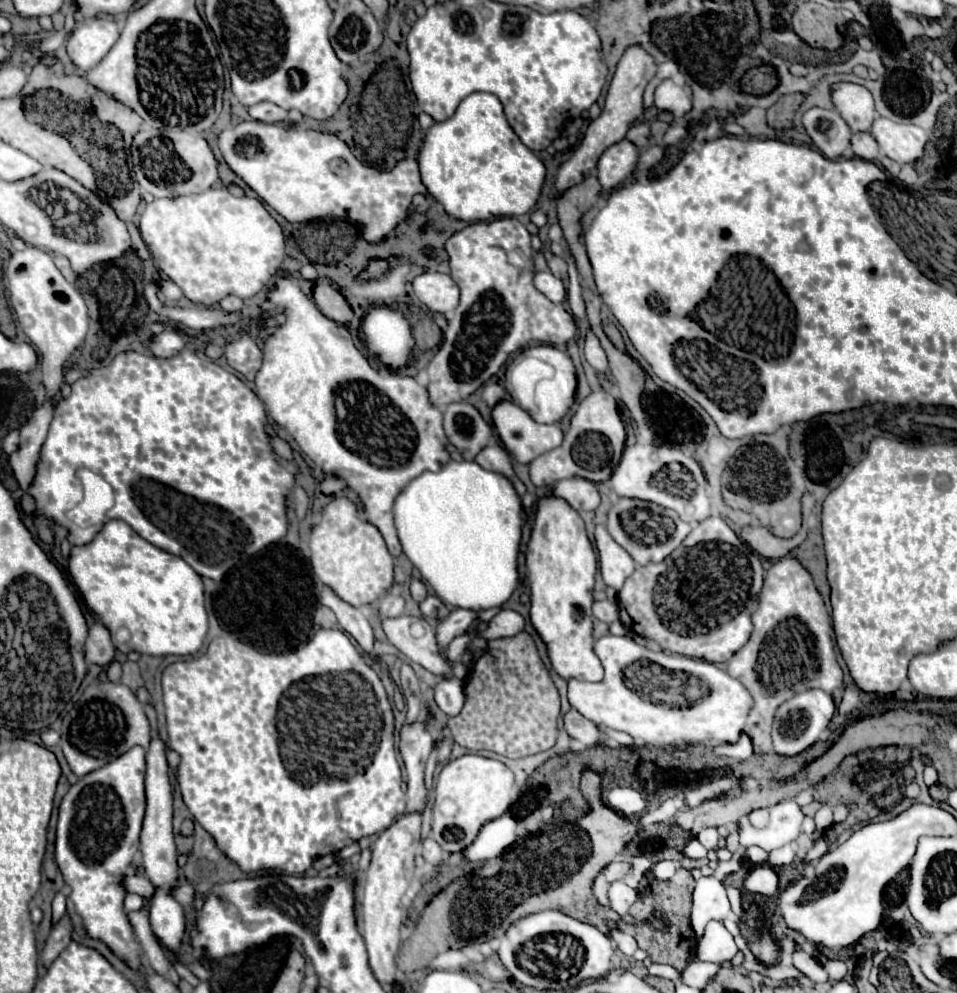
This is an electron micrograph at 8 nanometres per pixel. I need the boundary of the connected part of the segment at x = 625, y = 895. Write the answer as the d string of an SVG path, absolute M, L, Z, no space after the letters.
M614 881L608 889L608 899L610 899L610 907L620 913L620 915L626 915L630 905L636 901L638 897L638 891L628 887L624 881Z

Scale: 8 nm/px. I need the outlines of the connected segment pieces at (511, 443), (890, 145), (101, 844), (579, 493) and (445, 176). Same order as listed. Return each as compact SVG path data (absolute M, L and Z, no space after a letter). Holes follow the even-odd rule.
M500 401L494 409L492 409L492 421L496 427L496 433L500 437L500 441L504 443L504 449L518 461L528 465L532 459L536 459L538 455L556 449L562 443L562 429L558 427L558 423L552 425L544 425L544 423L536 423L534 419L530 419L530 415L518 407L512 401Z
M878 117L870 133L878 141L882 153L900 165L920 159L928 141L928 133L924 129L916 125L902 125L886 117Z
M132 747L106 767L78 779L60 803L56 827L56 863L70 887L68 899L74 905L74 913L82 919L88 937L102 941L134 971L142 971L144 965L140 945L124 911L124 897L128 893L124 877L138 851L146 811L144 759L146 751L142 747ZM108 793L114 793L114 799L118 799L122 807L108 807Z
M562 479L554 485L552 495L566 499L576 511L594 511L600 505L600 493L596 489L596 483L590 483L588 479Z
M472 93L446 121L434 123L418 151L418 167L428 195L448 217L474 223L528 213L546 179L544 163L518 139L496 95Z

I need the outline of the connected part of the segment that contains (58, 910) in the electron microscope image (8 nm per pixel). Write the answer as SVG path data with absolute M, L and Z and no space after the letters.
M58 893L52 901L52 923L56 923L66 911L66 895L64 893Z

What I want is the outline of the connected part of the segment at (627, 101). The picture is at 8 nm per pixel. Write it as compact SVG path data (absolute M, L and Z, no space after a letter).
M630 45L624 51L624 55L618 61L616 73L612 77L602 115L588 125L578 151L574 151L574 155L566 163L562 163L560 169L558 169L558 175L556 175L556 181L554 181L554 187L556 187L558 193L562 193L566 187L572 187L572 185L580 183L586 173L594 173L602 151L606 151L606 147L610 147L610 145L614 145L614 143L618 143L626 137L630 125L634 121L638 121L644 113L642 95L644 95L646 85L654 79L656 71L658 71L658 65L656 65L654 57L648 55L648 51L644 51L640 45Z

